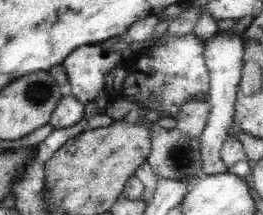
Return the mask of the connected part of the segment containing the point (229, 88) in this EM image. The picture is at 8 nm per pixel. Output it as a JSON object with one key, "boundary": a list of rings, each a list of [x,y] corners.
{"boundary":[[[222,31],[206,40],[204,47],[205,63],[209,72],[209,104],[210,117],[205,130],[202,132],[200,151],[202,151],[202,171],[204,175],[223,174],[228,169],[220,159],[220,149],[229,138],[228,130],[240,130],[234,125],[234,106],[236,104],[237,86],[240,84],[242,66],[244,64],[244,39],[242,35]]]}

